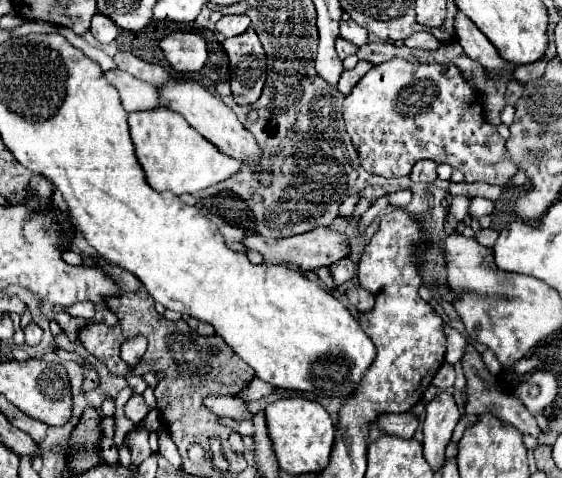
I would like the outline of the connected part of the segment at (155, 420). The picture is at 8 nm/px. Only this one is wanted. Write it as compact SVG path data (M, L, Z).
M153 408L147 416L145 416L145 420L141 422L141 426L137 426L137 428L149 428L149 430L159 430L161 428L161 414L159 414L159 410L157 408Z

